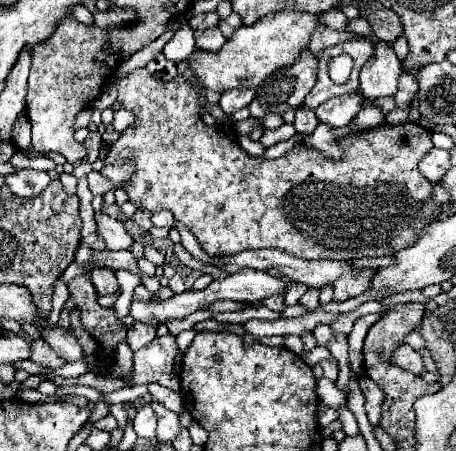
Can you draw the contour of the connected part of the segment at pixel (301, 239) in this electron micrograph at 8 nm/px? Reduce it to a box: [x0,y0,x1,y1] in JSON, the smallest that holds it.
[104,69,440,261]

